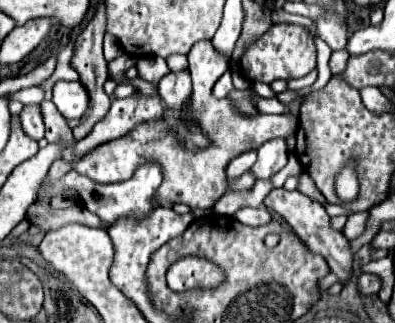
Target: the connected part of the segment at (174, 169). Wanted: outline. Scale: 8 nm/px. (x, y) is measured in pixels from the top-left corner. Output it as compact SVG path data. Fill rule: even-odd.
M203 39L201 43L195 43L187 55L189 59L189 71L193 79L193 111L197 111L197 127L209 137L209 147L193 151L191 147L177 147L177 141L173 135L181 139L177 129L169 129L165 117L173 115L181 123L181 115L177 111L167 109L155 123L141 123L141 127L135 127L129 131L129 135L123 135L121 139L111 139L109 143L103 143L101 147L95 147L89 151L89 155L75 157L73 147L75 147L75 137L67 125L67 121L61 117L57 107L53 107L51 101L41 103L41 113L45 119L45 139L49 143L69 143L65 147L63 159L71 163L75 171L81 175L91 177L97 183L119 183L125 179L131 179L135 167L141 167L145 159L157 159L161 163L161 173L163 181L155 193L156 207L171 207L175 203L185 203L191 209L209 209L217 203L219 197L227 193L227 175L225 169L229 165L229 159L235 159L241 155L241 151L251 151L253 147L259 147L267 139L273 137L287 137L297 129L297 119L289 115L255 115L255 117L245 117L235 111L233 103L227 99L215 99L211 89L216 81L229 69L229 57L219 53L209 39ZM169 131L169 135L165 135Z

